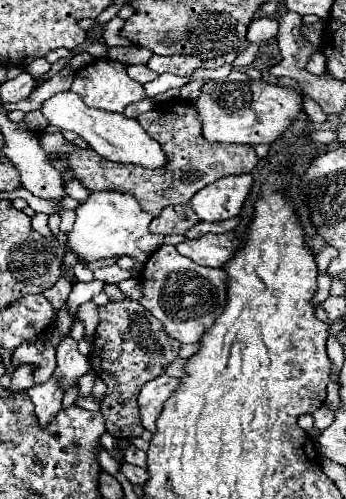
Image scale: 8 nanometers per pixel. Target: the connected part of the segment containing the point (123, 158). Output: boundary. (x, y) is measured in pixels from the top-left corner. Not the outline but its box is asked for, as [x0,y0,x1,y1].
[39,90,165,168]

